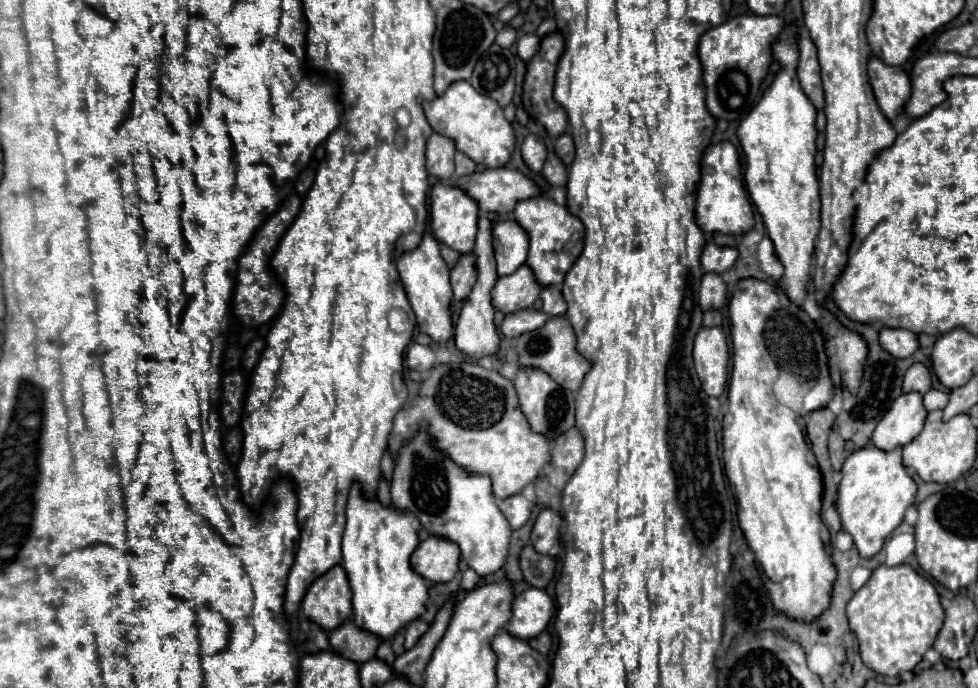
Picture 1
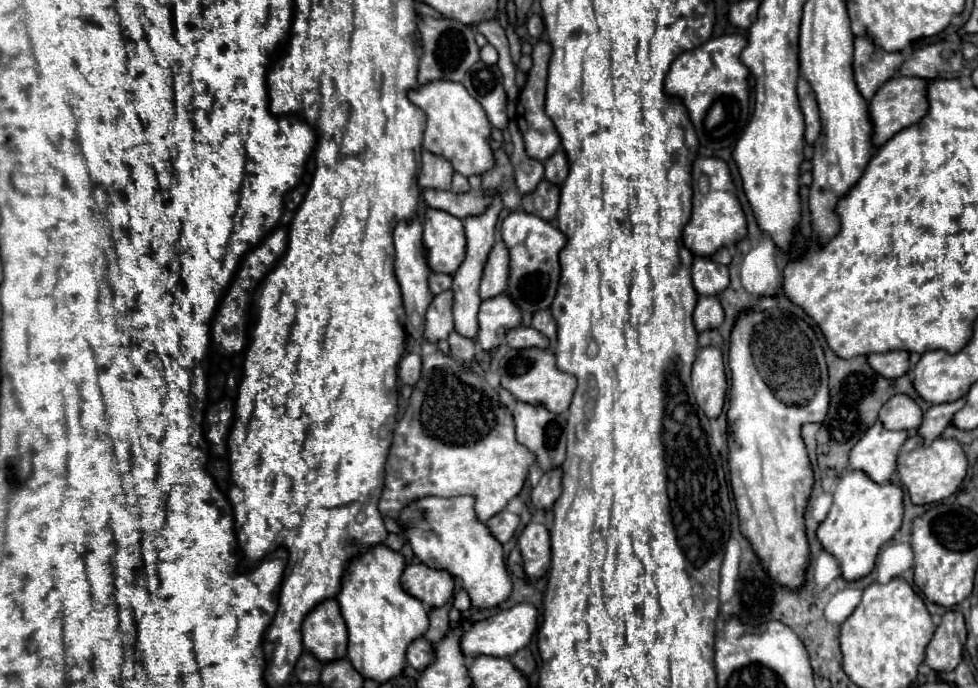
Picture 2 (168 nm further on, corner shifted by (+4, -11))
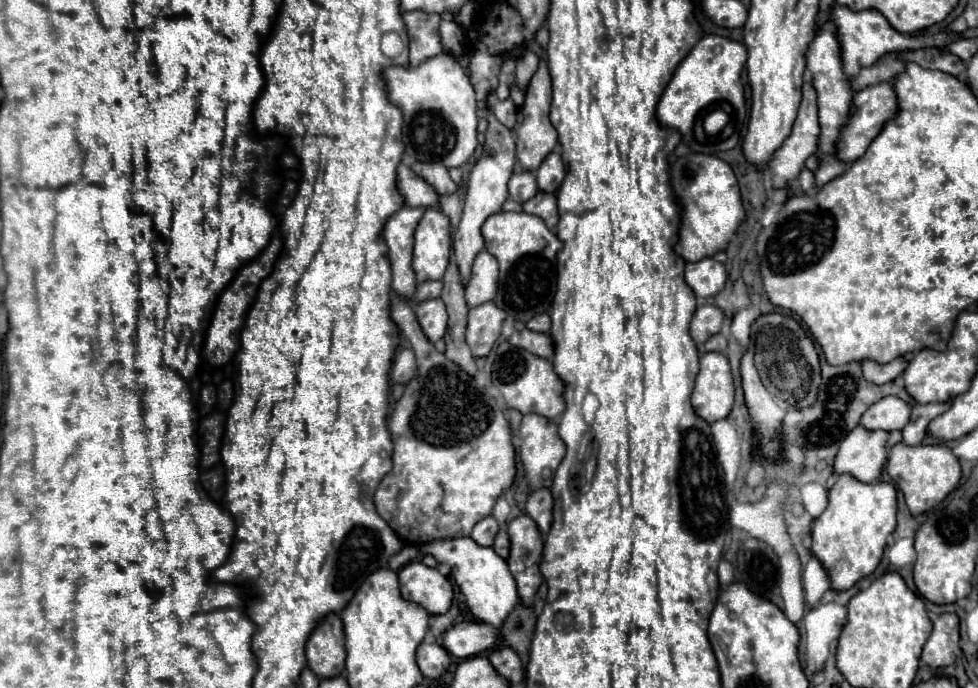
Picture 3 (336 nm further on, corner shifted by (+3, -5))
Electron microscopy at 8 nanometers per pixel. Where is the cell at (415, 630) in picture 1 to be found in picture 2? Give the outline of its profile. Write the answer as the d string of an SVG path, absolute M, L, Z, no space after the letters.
M423 637L415 639L409 645L409 649L407 649L407 661L417 671L423 671L425 667L429 667L435 661L435 649L433 649L433 645L427 639L423 639Z

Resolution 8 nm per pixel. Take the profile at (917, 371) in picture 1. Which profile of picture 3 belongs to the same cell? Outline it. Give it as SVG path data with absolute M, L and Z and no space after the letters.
M884 397L878 403L874 403L862 417L862 425L866 429L884 429L884 431L894 431L894 429L904 429L910 421L910 411L912 407L900 399L900 397Z

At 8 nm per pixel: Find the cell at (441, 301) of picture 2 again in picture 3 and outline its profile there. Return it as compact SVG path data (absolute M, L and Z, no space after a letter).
M428 299L428 301L418 303L416 315L418 315L420 327L424 329L426 337L432 343L444 337L446 327L448 327L448 313L446 313L446 305L442 299Z

